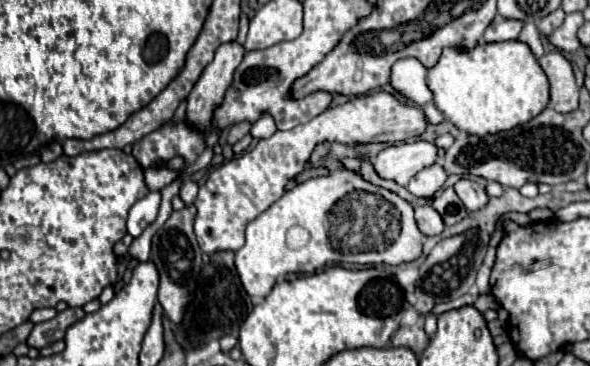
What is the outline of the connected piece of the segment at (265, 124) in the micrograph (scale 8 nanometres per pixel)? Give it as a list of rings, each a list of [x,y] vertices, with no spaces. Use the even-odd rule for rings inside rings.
[[[264,114],[264,116],[252,126],[252,130],[250,130],[250,134],[252,134],[254,138],[270,138],[274,132],[276,132],[276,124],[274,124],[274,120],[272,120],[268,114]]]

